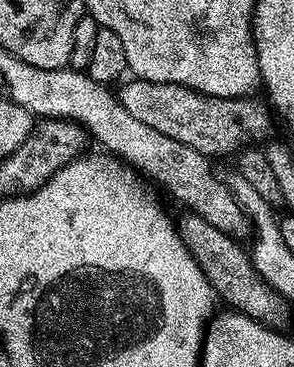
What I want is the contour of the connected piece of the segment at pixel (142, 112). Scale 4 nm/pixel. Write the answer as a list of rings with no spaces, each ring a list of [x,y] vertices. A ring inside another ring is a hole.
[[[137,77],[129,81],[131,83],[121,84],[122,92],[119,90],[116,96],[124,109],[136,117],[136,121],[144,121],[148,129],[156,129],[156,133],[164,133],[164,137],[172,137],[207,157],[233,156],[251,141],[268,138],[276,124],[271,108],[265,102],[262,104],[258,97],[221,99],[171,83]]]

